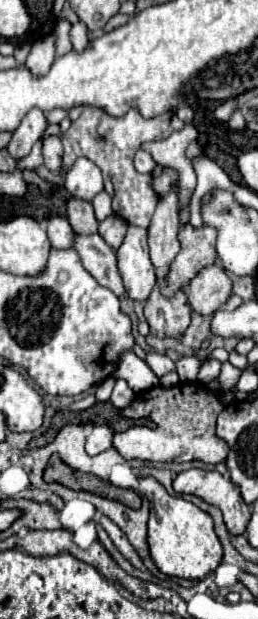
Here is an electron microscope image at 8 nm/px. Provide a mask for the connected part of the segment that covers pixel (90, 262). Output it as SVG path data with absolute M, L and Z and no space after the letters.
M75 234L73 250L77 250L77 254L83 260L85 270L97 282L101 282L101 286L111 288L117 296L125 294L125 288L121 284L121 276L117 272L115 250L111 250L99 234L87 234L87 236Z

